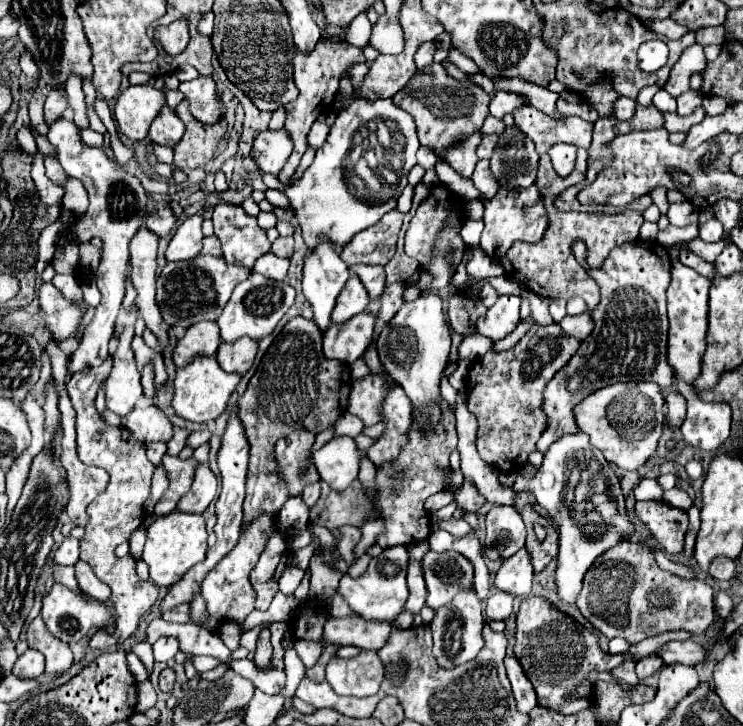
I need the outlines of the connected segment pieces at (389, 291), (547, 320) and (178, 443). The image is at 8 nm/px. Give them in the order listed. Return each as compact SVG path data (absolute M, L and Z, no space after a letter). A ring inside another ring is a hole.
M404 282L402 284L390 284L390 286L386 286L386 290L384 290L382 298L380 298L382 306L380 306L380 312L378 312L378 318L382 322L390 322L394 318L394 314L398 312L398 308L404 304L404 300L402 300L404 290L406 290Z
M532 291L527 292L527 297L531 301L531 316L534 322L541 326L553 323L548 310L550 300L534 294Z
M174 428L174 438L168 442L168 454L178 454L186 446L186 440L190 434L192 430L188 428Z

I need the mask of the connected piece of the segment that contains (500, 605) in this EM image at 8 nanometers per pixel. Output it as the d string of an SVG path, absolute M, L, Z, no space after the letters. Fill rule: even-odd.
M494 592L486 600L486 616L490 620L508 620L512 614L512 602L514 602L514 596L506 592Z

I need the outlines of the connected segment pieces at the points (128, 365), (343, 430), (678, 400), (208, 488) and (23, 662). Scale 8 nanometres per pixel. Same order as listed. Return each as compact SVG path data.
M126 326L120 334L120 346L114 352L114 368L104 382L106 406L118 416L126 416L142 396L140 372L134 364L130 342L134 338L134 326Z
M344 412L338 420L336 420L336 424L334 424L334 434L336 436L358 436L358 434L362 434L362 430L364 430L364 424L362 424L362 420L358 420L354 414L350 414L350 412Z
M668 392L666 394L666 424L670 428L680 428L682 420L686 418L686 400L680 392Z
M200 464L196 468L192 488L178 500L176 510L190 512L190 514L204 514L204 510L216 496L216 488L218 488L218 480L214 472L206 464Z
M26 650L14 664L14 676L18 678L38 678L44 674L44 656L36 650Z

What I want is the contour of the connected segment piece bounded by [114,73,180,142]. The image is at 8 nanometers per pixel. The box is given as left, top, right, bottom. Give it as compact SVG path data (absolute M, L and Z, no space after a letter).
M175 73L166 74L163 78L162 90L150 84L128 86L116 100L114 118L118 122L118 130L132 142L148 136L150 124L166 104L166 89L178 89L180 81Z

